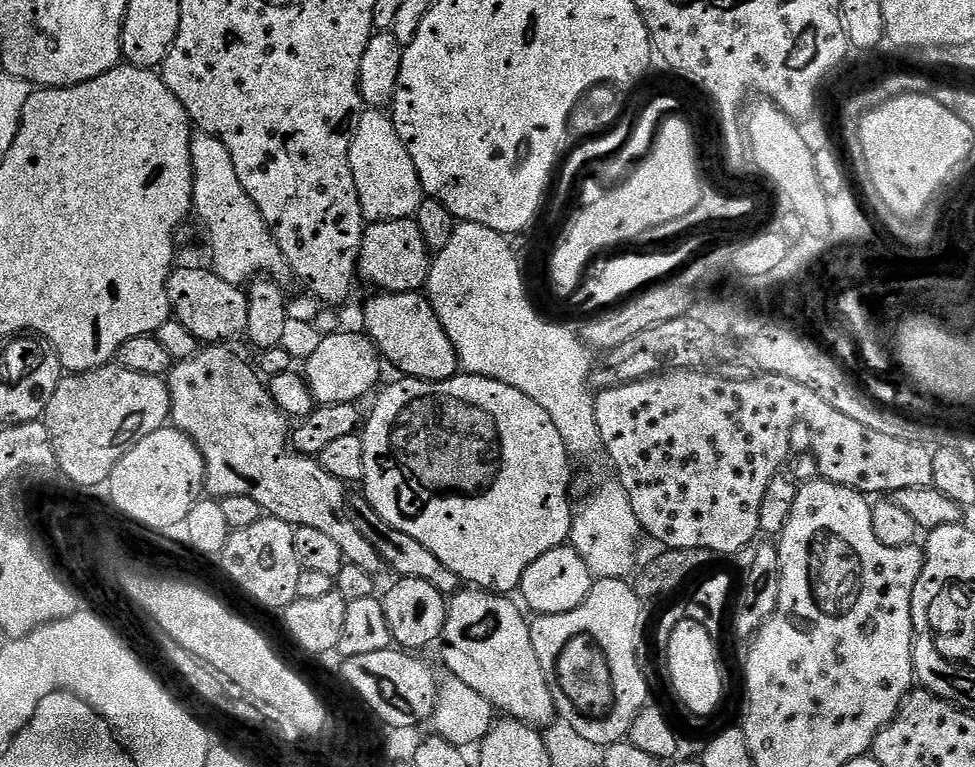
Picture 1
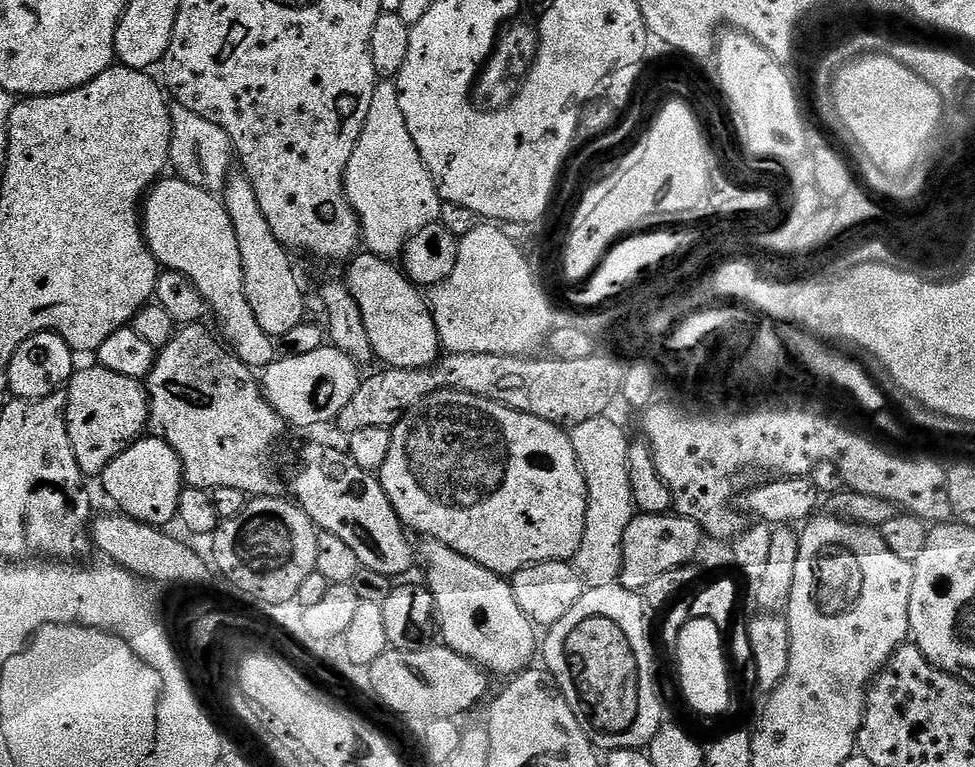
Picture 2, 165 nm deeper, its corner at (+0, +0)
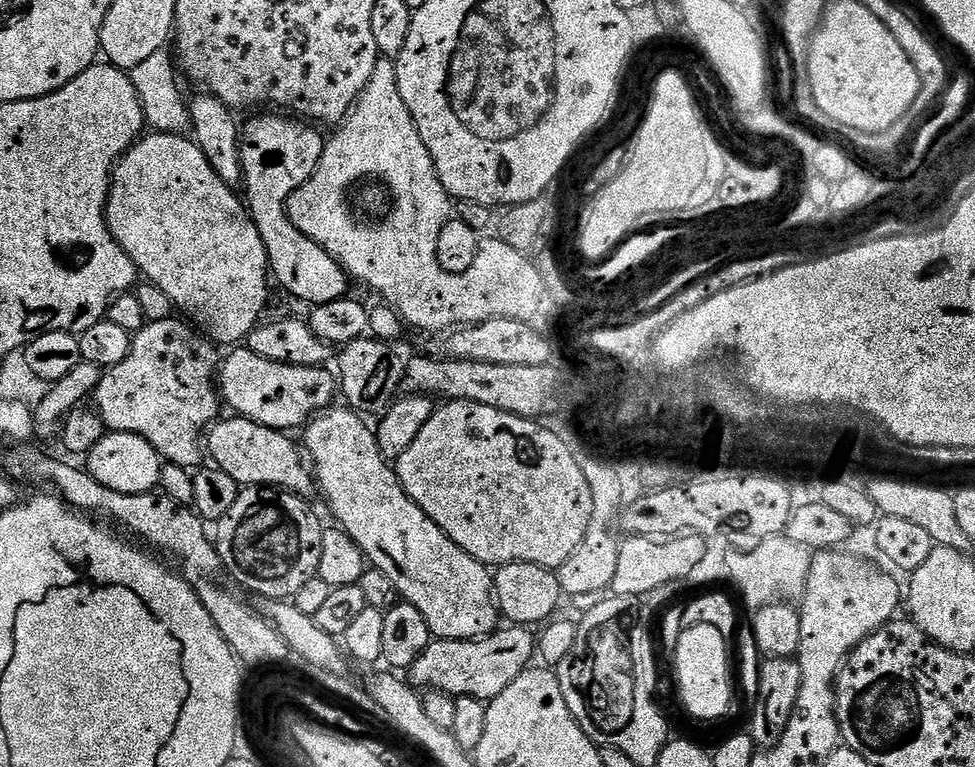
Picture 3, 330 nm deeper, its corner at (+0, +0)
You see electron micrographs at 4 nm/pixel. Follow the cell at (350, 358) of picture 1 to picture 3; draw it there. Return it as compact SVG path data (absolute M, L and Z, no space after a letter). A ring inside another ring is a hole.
M246 346L237 347L229 356L223 357L218 373L218 391L223 403L232 407L231 411L237 416L245 416L247 420L258 422L267 428L278 428L281 430L299 429L307 425L317 414L325 411L333 403L332 400L338 396L338 380L335 375L328 373L327 367L307 368L306 366L290 366L270 362L258 354L254 354Z

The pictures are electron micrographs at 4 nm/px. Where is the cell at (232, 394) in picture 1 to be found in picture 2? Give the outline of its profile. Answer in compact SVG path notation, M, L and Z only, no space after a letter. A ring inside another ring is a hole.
M199 323L181 327L173 336L172 341L159 349L156 353L156 361L152 367L152 373L146 377L146 391L148 393L148 418L153 433L159 434L170 447L175 450L180 459L180 465L184 468L184 482L189 488L203 488L211 490L222 486L231 486L234 490L242 490L245 497L275 496L281 491L280 476L276 473L276 464L272 459L276 456L276 443L284 436L286 421L276 413L272 403L264 396L261 385L254 377L253 369L239 360L234 351L229 350L217 337L211 336L206 329L200 328Z

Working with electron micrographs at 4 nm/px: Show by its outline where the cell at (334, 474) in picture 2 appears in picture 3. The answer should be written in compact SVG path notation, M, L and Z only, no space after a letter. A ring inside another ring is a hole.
M229 415L229 420L225 418L217 419L216 423L209 427L206 433L206 452L211 463L217 468L226 470L234 482L242 486L263 486L266 488L278 488L285 492L292 492L296 496L305 498L311 497L314 492L314 472L302 451L301 445L291 440L287 431L278 428L267 428L253 420L247 420L245 416Z

